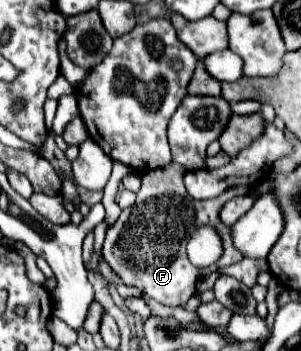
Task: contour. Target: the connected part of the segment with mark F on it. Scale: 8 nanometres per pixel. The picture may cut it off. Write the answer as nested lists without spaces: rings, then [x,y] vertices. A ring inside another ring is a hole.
[[[169,164],[165,168],[157,168],[151,172],[143,174],[143,184],[141,190],[137,192],[137,204],[129,210],[125,208],[117,222],[107,230],[105,244],[103,244],[103,258],[113,266],[123,266],[123,274],[129,276],[129,272],[135,274],[137,270],[137,284],[127,284],[139,288],[145,296],[165,304],[165,306],[185,306],[195,294],[197,294],[197,280],[201,276],[211,274],[213,270],[231,266],[243,256],[233,248],[229,226],[225,226],[219,220],[219,210],[223,204],[235,196],[245,196],[247,188],[245,186],[235,186],[225,190],[221,196],[211,198],[211,200],[195,200],[187,194],[183,186],[183,166]],[[197,226],[213,226],[217,234],[221,234],[223,240],[223,254],[221,258],[209,266],[209,268],[195,268],[187,254],[185,246],[197,230]]]

